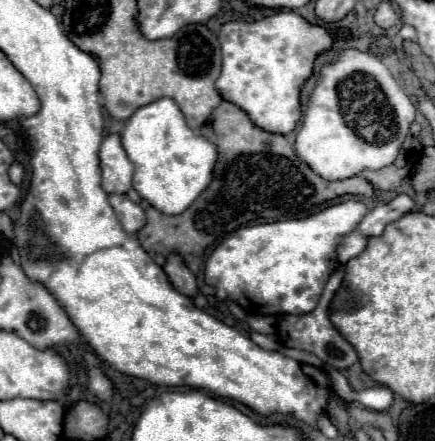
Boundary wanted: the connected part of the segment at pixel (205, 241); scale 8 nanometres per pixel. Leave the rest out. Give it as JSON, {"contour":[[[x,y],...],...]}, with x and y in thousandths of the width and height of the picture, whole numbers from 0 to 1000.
{"contour":[[[520,227],[487,254],[478,281],[464,286],[464,304],[501,336],[501,367],[483,422],[418,490],[377,490],[349,467],[336,472],[340,503],[313,531],[336,571],[372,580],[409,571],[446,621],[460,612],[469,567],[552,512],[667,499],[667,490],[699,494],[703,476],[713,481],[740,467],[740,458],[791,440],[860,449],[860,426],[837,404],[814,399],[782,413],[745,408],[680,354],[676,331],[653,308],[584,286],[547,240]]]}

